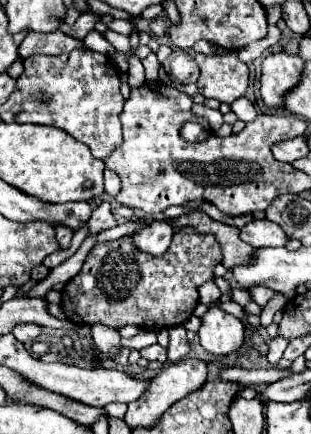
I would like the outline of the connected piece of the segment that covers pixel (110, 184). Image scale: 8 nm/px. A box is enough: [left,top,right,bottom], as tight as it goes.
[105,169,121,197]

